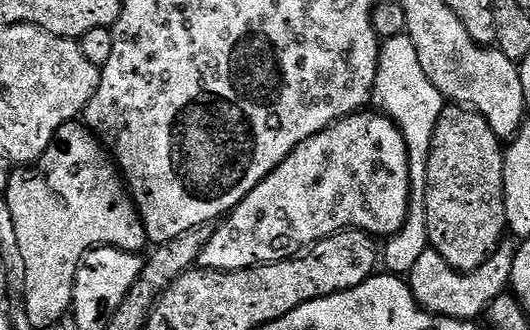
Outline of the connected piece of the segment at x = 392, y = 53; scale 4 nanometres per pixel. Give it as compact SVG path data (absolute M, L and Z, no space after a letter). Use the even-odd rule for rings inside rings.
M409 35L388 37L381 42L372 105L377 112L393 119L404 135L404 143L408 147L411 191L408 219L402 230L385 242L386 249L384 245L380 253L381 264L391 274L408 275L412 267L416 267L420 255L424 255L424 251L430 248L426 226L426 168L432 147L432 135L444 108L443 95L436 91L432 79L424 75L424 67L420 67L420 55L416 55L416 47Z

